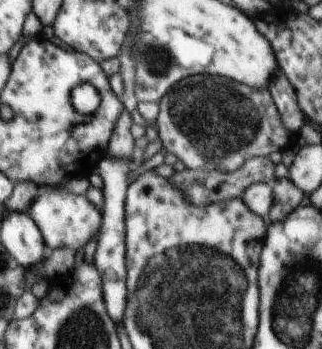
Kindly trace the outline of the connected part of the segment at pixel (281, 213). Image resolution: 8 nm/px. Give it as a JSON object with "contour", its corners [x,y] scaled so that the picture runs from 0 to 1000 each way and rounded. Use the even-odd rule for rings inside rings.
{"contour":[[[898,510],[851,516],[845,524],[851,573],[832,610],[832,633],[845,639],[882,630],[910,602],[932,593],[947,553]]]}

